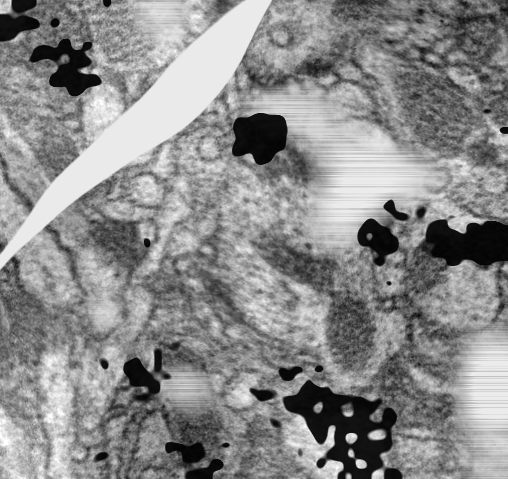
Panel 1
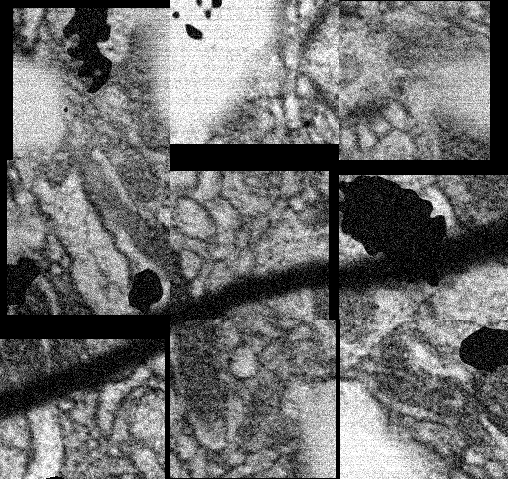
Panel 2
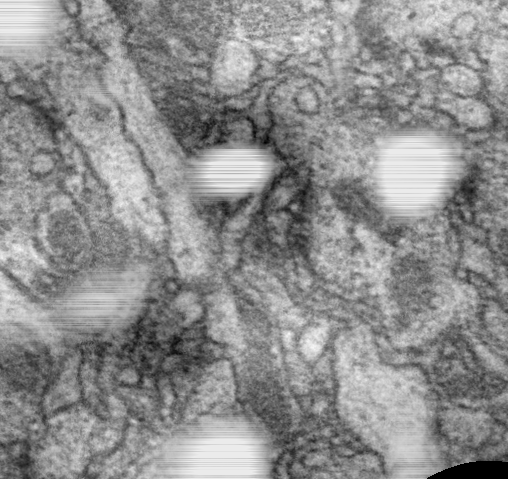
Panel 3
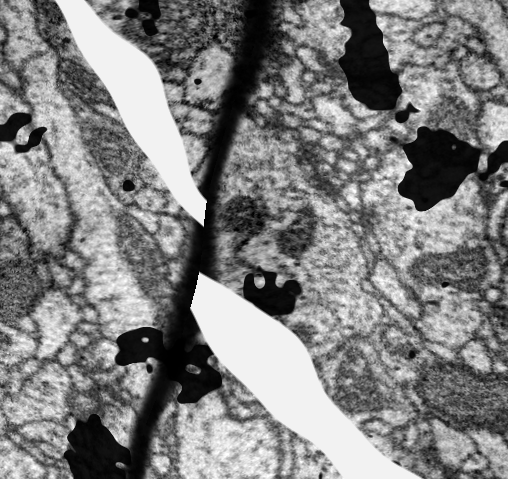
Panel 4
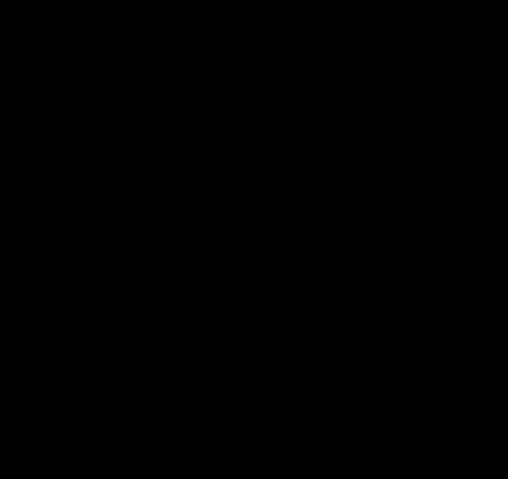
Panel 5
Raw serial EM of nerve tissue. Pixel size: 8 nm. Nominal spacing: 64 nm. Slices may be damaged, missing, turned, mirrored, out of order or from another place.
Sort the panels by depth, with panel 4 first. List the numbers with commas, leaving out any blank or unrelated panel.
4, 3, 1, 2

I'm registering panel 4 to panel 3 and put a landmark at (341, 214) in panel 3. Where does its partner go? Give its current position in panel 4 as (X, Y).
(227, 236)

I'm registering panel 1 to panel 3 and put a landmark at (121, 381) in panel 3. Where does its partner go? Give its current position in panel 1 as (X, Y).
(71, 460)

